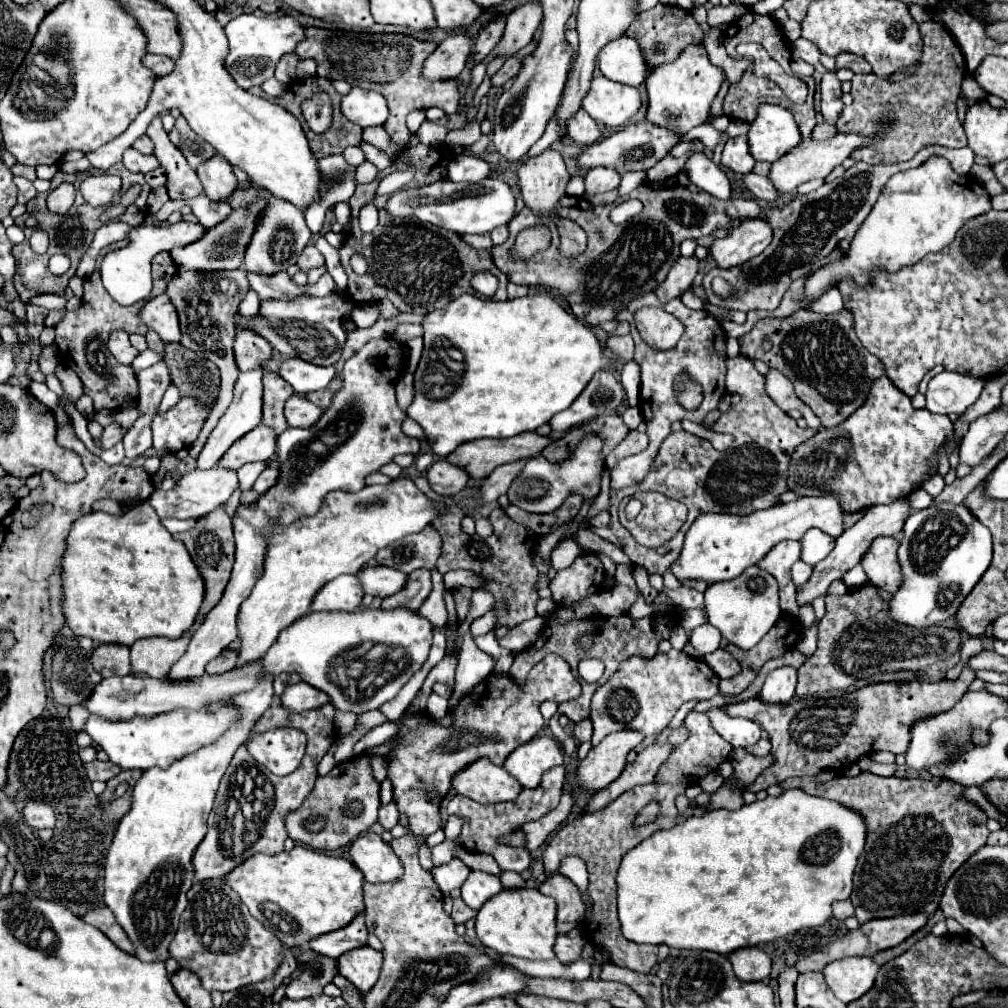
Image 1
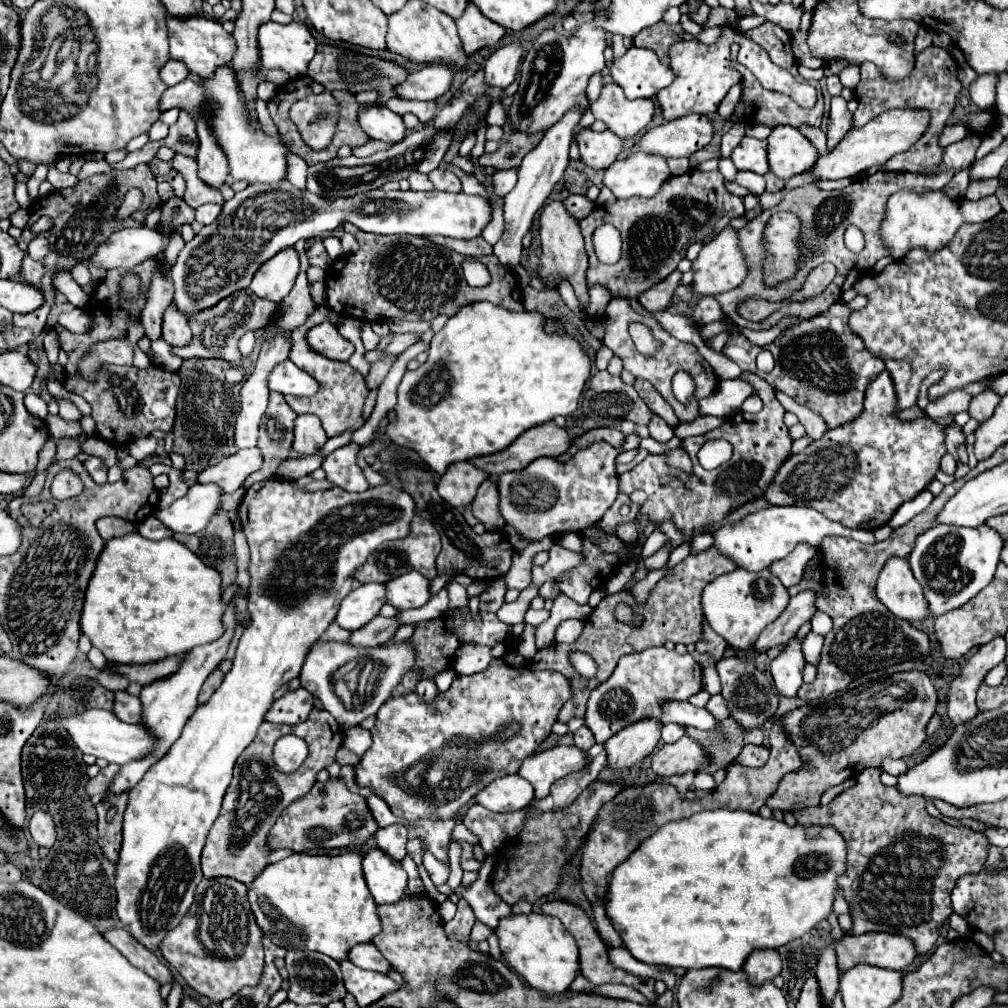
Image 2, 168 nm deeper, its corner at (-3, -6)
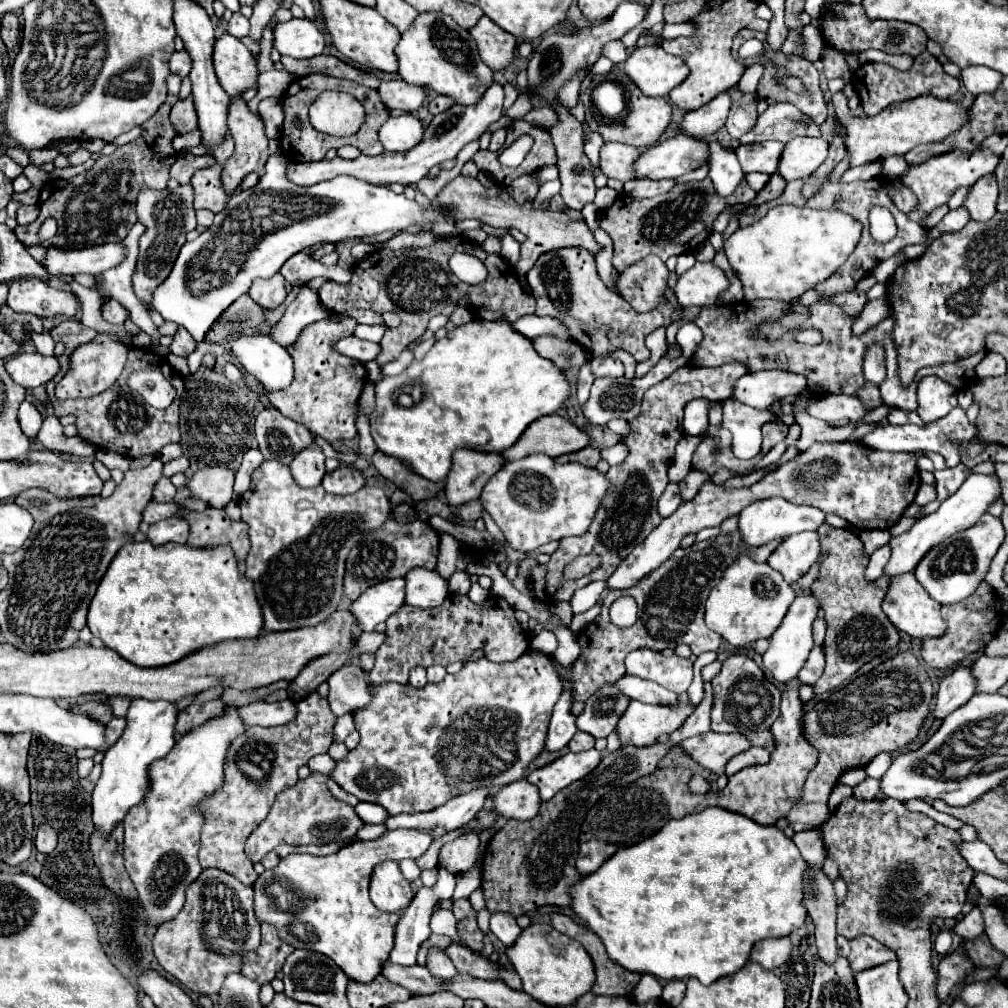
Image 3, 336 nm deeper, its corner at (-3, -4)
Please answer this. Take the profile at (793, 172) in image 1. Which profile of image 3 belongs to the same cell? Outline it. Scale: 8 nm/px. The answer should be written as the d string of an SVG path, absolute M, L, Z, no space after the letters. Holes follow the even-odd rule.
M922 95L910 101L892 103L874 117L848 117L842 121L846 127L846 157L850 167L872 161L884 161L890 155L906 155L920 143L940 141L954 133L968 119L968 111L954 101L940 101L932 95Z

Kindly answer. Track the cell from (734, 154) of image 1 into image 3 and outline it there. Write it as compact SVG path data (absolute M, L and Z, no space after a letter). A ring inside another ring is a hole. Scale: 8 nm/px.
M766 141L764 145L738 145L736 157L744 169L744 173L776 173L776 159L780 159L780 153L784 149L784 143L778 141Z

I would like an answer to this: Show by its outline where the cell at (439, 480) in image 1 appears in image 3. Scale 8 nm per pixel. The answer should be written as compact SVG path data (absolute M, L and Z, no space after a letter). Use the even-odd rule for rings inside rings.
M458 449L452 455L452 469L446 477L446 499L452 507L478 499L488 479L504 465L500 453Z

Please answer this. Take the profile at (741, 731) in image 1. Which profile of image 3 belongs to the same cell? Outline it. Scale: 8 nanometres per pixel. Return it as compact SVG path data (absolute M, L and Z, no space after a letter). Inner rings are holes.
M624 675L616 685L620 687L620 691L624 695L628 695L630 699L642 701L642 703L664 705L664 707L672 707L672 709L676 709L676 705L680 705L676 693L664 689L662 685L658 685L654 681L644 681L644 679L638 679L638 677Z

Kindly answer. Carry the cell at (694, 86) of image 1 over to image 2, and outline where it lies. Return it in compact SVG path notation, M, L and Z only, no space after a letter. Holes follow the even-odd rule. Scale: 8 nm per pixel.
M728 25L722 27L722 31L724 33L718 37L714 45L704 45L700 41L678 41L670 45L670 65L676 71L676 81L664 91L660 91L660 95L656 95L662 113L668 121L684 117L688 113L702 113L702 115L716 113L728 89L740 81L740 73L730 69L730 45L738 41L742 33L734 31Z

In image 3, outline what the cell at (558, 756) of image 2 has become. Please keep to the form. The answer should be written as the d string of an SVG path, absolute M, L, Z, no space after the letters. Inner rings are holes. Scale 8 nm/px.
M596 749L584 751L584 753L568 751L566 755L558 757L556 761L530 771L526 779L538 787L540 799L548 801L562 787L570 785L572 781L578 781L580 777L586 777L600 763L600 757L602 757L600 751L596 751Z

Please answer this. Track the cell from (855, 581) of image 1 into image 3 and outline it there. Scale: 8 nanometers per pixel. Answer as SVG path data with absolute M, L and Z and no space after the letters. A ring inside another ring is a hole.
M974 473L970 475L962 485L960 489L950 495L940 507L938 511L918 519L910 531L902 533L902 535L896 535L890 539L890 547L892 547L892 557L884 569L884 573L888 577L896 577L900 573L906 573L906 571L912 571L918 561L928 553L928 549L932 549L934 545L942 543L944 539L948 539L950 535L958 533L958 531L964 531L968 527L972 527L976 521L980 521L980 517L988 511L988 507L992 503L996 503L998 499L1002 497L1002 483L1000 483L1000 477L996 473L992 475L982 475L982 473Z

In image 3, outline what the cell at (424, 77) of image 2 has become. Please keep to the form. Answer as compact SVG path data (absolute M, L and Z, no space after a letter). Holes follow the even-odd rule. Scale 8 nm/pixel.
M404 79L382 81L382 85L378 87L378 93L380 93L380 99L386 107L408 111L408 113L420 109L424 99L426 99L424 87L408 85Z

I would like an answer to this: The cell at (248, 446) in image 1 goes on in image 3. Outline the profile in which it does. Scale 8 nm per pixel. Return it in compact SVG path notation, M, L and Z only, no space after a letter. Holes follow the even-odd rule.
M204 467L188 481L190 493L210 503L210 507L224 509L232 499L234 469L230 467Z

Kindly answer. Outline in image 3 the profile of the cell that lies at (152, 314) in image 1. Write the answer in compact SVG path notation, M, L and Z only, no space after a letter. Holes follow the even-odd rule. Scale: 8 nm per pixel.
M178 327L176 335L174 335L174 341L172 341L172 345L170 345L170 351L172 351L174 355L186 357L186 355L190 355L194 349L196 349L196 343L194 343L192 335L190 335L184 327Z

